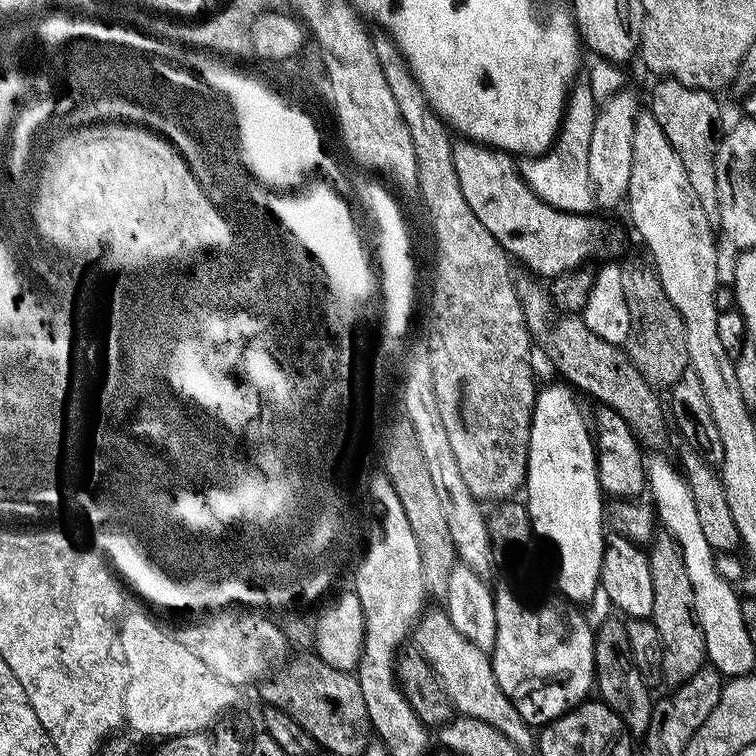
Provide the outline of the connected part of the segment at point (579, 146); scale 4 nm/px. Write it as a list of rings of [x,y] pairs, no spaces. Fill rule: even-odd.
[[[587,82],[573,83],[564,110],[564,122],[555,144],[540,156],[525,159],[522,164],[524,181],[542,197],[545,202],[563,212],[587,213],[594,204],[594,192],[587,174],[587,151],[593,133],[598,105]]]

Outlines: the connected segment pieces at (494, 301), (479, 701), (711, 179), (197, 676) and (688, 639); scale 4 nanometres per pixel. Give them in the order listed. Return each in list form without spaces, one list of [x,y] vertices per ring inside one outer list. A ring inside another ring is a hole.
[[[383,39],[375,41],[378,62],[414,142],[418,192],[424,195],[424,208],[428,211],[432,236],[436,239],[436,265],[432,268],[432,325],[428,328],[426,347],[430,370],[434,370],[434,398],[438,402],[438,414],[442,414],[442,426],[446,426],[446,438],[450,438],[450,450],[454,450],[454,458],[458,458],[458,470],[468,493],[480,502],[508,498],[516,494],[519,488],[521,491],[525,487],[528,475],[530,426],[538,391],[538,383],[532,377],[532,364],[528,361],[528,355],[534,352],[534,341],[524,321],[510,257],[494,234],[478,222],[474,210],[470,210],[462,195],[462,185],[458,183],[458,173],[454,170],[453,133],[433,110],[407,60],[401,56],[400,49],[391,39]]]
[[[428,610],[421,615],[414,629],[414,647],[431,662],[434,674],[442,682],[453,709],[459,715],[478,718],[494,726],[494,730],[506,734],[506,738],[510,738],[510,742],[514,742],[518,749],[527,750],[531,744],[533,747],[533,729],[524,721],[522,714],[514,710],[514,702],[502,694],[502,686],[498,686],[494,678],[489,653],[462,638],[454,622],[450,622],[447,612]]]
[[[660,78],[652,88],[652,108],[650,115],[662,126],[662,134],[670,142],[674,154],[678,154],[698,202],[709,212],[715,213],[718,202],[718,174],[716,159],[720,149],[721,137],[716,136],[716,127],[720,124],[720,104],[717,97],[706,90],[682,86],[682,82]]]
[[[130,613],[119,621],[118,631],[124,665],[128,667],[124,719],[138,735],[167,738],[202,732],[236,708],[241,689],[222,682],[171,631],[163,632],[146,613]]]
[[[667,534],[657,535],[647,553],[650,578],[654,578],[654,610],[650,619],[660,639],[659,675],[664,676],[668,686],[675,686],[686,682],[699,668],[705,667],[708,659],[706,638],[702,626],[696,621],[694,590],[690,586],[690,574],[686,574],[686,562],[676,541]]]

